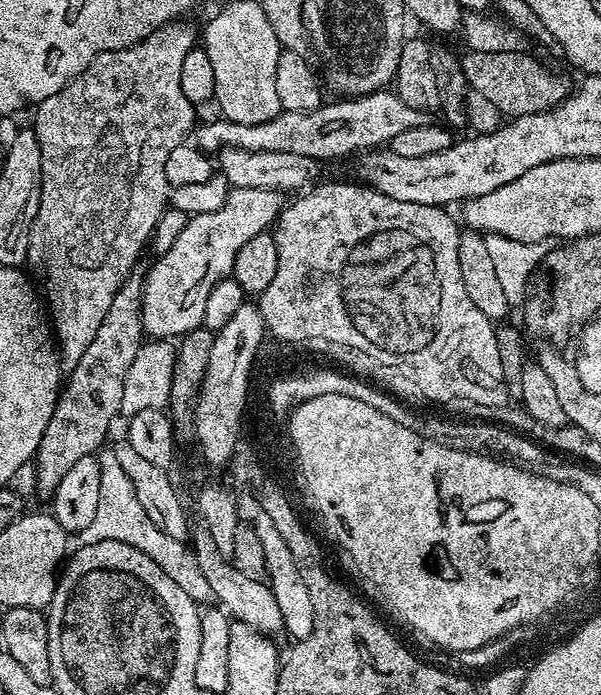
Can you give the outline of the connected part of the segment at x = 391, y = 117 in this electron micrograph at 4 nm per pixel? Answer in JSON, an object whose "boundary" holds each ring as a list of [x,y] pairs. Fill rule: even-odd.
{"boundary":[[[392,90],[371,92],[369,96],[336,98],[333,101],[333,104],[321,103],[320,107],[309,112],[281,110],[274,118],[257,124],[239,124],[223,118],[208,120],[205,124],[200,122],[194,128],[194,143],[209,154],[219,153],[225,148],[274,150],[278,154],[298,154],[313,162],[320,162],[334,160],[350,152],[359,153],[361,150],[376,150],[391,145],[392,139],[402,134],[402,130],[414,130],[414,126],[422,126],[430,120],[429,113],[406,106],[406,102],[402,102],[402,98],[398,98]]]}

